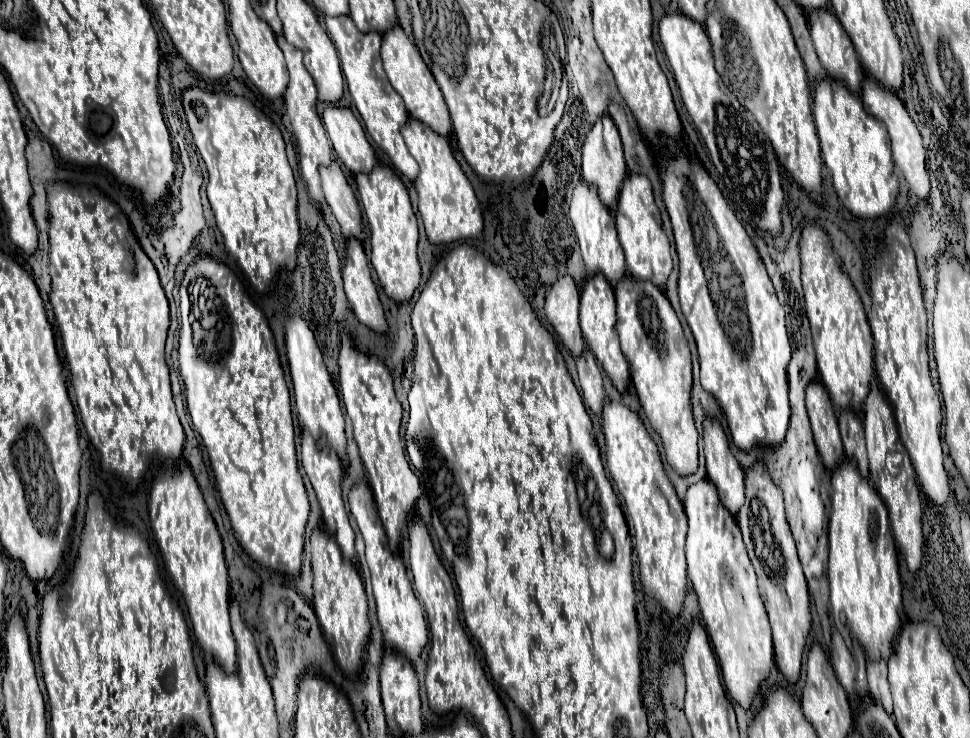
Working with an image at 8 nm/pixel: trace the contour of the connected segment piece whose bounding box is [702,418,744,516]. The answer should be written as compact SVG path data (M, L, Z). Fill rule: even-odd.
M704 420L704 454L706 454L706 474L716 486L720 502L726 510L736 516L744 504L744 472L728 448L728 438L718 420Z

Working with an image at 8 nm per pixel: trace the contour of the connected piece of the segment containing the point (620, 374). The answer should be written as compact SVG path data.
M592 276L584 288L582 288L582 296L580 296L580 328L582 328L582 336L588 344L588 348L592 350L592 354L596 356L596 360L600 362L600 366L604 368L606 376L612 380L614 388L622 394L628 386L628 378L630 378L630 364L626 360L626 356L620 352L620 342L616 340L616 302L614 302L614 292L612 286L604 280L604 276Z

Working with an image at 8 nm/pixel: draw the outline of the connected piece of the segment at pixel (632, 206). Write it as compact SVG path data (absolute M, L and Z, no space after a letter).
M628 174L620 196L618 196L618 208L616 208L616 230L618 240L624 248L626 266L628 272L638 280L650 280L658 288L666 288L666 280L672 272L672 256L670 256L670 242L666 232L662 230L662 220L658 206L652 196L652 184L642 174Z

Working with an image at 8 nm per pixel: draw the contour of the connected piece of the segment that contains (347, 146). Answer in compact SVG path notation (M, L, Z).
M328 106L322 114L322 124L330 136L334 152L352 174L370 172L374 168L374 150L366 140L362 124L350 108Z

